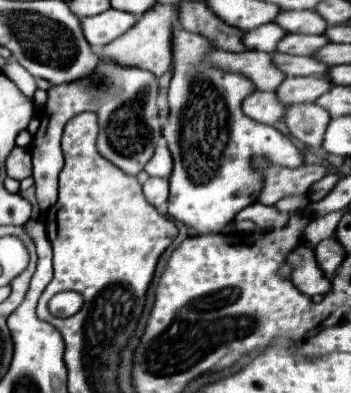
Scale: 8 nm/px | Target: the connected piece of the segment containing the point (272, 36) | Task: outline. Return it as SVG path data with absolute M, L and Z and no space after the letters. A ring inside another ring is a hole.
M268 23L268 25L260 25L252 31L248 31L244 35L244 45L248 45L248 49L272 53L272 51L276 51L276 45L284 35L286 35L286 31L278 23Z

